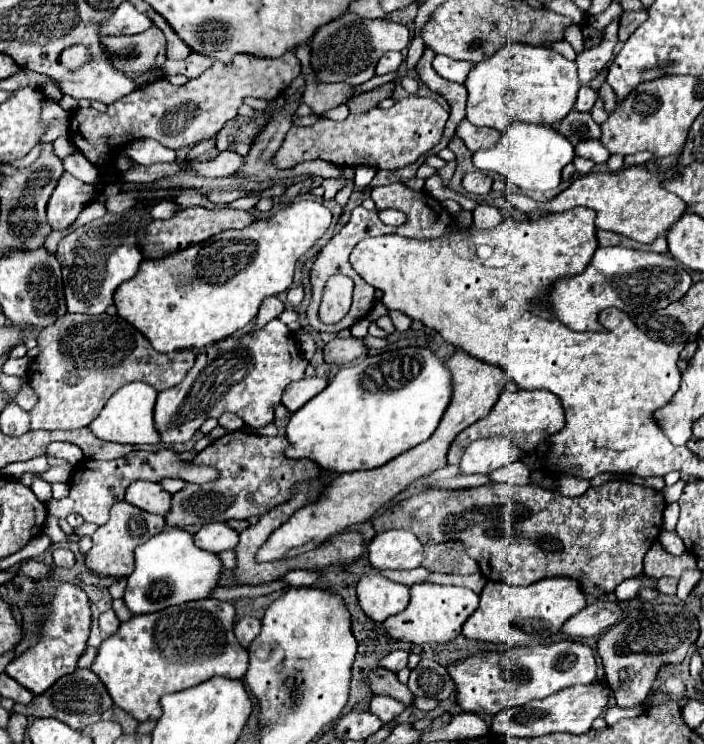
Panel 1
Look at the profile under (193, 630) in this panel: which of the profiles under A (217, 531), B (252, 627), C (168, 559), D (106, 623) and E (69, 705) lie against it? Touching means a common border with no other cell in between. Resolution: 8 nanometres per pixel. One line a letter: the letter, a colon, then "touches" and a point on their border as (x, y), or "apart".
A: apart
B: touches (236, 637)
C: touches (172, 605)
D: touches (114, 632)
E: touches (104, 685)

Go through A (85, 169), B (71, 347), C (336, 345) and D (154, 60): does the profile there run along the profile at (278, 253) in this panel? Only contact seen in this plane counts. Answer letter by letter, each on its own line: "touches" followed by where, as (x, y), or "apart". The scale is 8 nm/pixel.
A: apart
B: touches (148, 339)
C: apart
D: apart

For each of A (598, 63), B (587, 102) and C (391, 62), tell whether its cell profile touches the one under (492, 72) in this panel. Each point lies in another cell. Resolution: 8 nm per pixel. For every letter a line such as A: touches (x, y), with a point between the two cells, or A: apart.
A: touches (577, 73)
B: touches (576, 96)
C: apart

